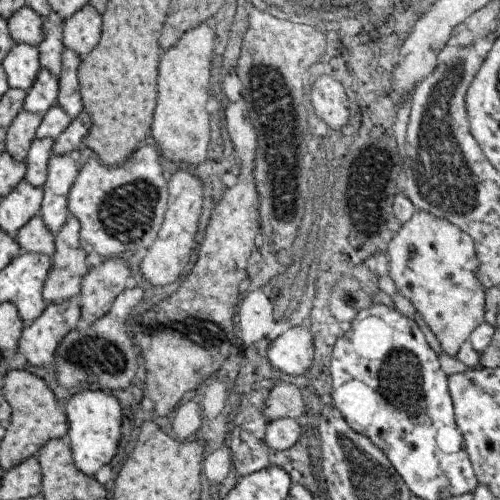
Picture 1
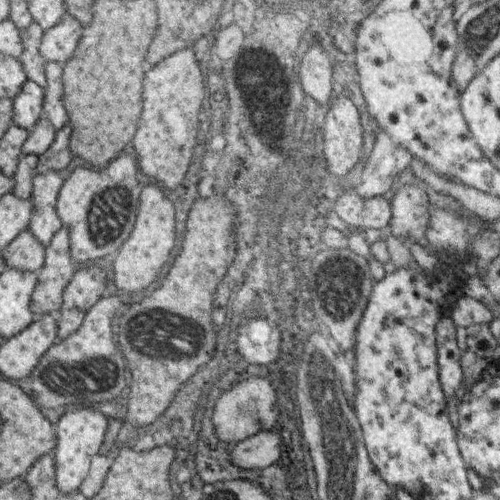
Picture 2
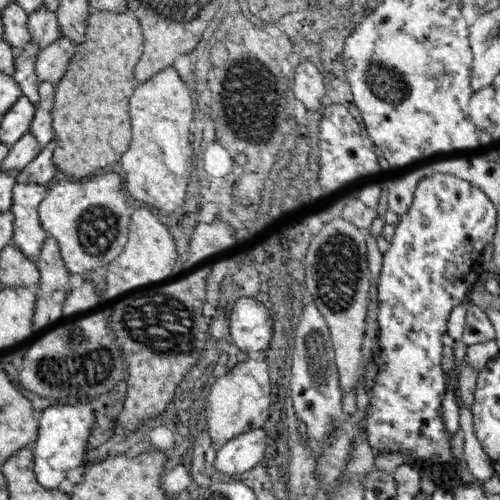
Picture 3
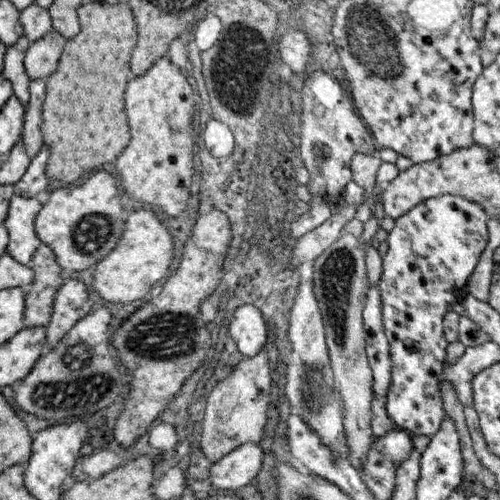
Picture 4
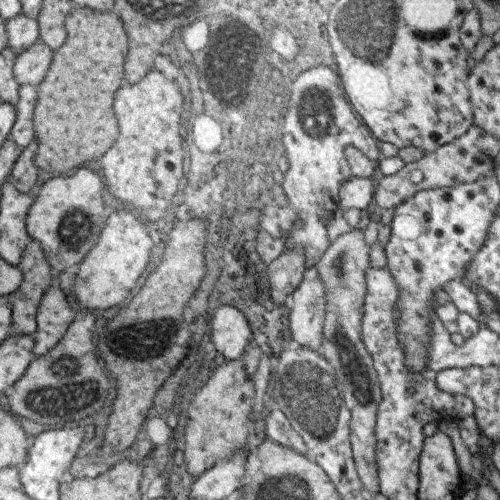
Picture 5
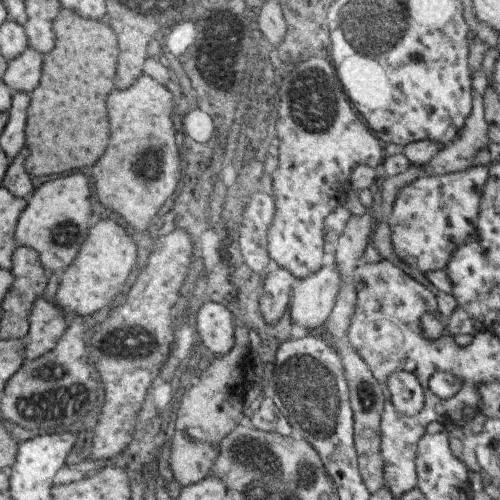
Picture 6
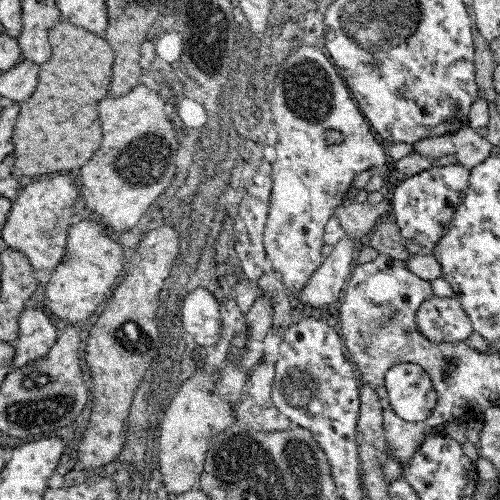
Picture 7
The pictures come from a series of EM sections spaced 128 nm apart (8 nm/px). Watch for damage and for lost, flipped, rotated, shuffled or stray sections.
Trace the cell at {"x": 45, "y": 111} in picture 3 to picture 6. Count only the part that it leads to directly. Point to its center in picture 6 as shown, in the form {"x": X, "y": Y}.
{"x": 10, "y": 141}

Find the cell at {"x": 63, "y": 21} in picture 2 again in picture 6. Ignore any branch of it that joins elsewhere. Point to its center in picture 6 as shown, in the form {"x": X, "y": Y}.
{"x": 22, "y": 74}

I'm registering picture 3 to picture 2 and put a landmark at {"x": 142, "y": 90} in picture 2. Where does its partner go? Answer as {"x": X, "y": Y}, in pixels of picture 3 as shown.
{"x": 138, "y": 104}

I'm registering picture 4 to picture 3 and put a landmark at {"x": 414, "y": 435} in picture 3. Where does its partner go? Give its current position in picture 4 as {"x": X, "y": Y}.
{"x": 419, "y": 441}

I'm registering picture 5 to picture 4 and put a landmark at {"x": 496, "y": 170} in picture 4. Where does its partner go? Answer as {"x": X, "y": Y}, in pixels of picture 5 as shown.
{"x": 499, "y": 167}

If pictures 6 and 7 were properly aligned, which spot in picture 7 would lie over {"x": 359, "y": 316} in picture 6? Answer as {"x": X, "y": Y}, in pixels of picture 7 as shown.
{"x": 362, "y": 316}

